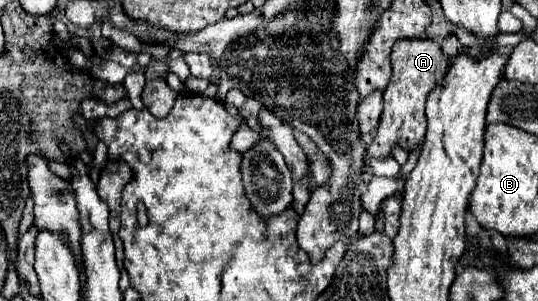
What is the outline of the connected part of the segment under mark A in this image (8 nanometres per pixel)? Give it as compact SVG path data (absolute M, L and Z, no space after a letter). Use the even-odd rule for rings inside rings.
M426 37L400 39L400 43L396 43L396 47L392 49L392 79L388 81L388 87L384 91L382 119L380 119L376 137L368 147L368 155L386 157L390 155L394 145L400 145L402 149L410 151L424 141L424 135L426 135L424 103L432 87L436 87L436 83L444 79L444 71L448 71L450 61L452 59L432 39L426 39Z

